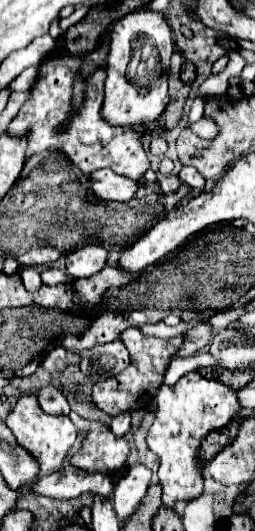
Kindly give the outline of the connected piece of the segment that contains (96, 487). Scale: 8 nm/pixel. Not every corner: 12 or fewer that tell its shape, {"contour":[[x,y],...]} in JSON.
{"contour":[[68,464],[38,478],[30,490],[52,498],[84,492],[106,496],[110,474],[90,474]]}

